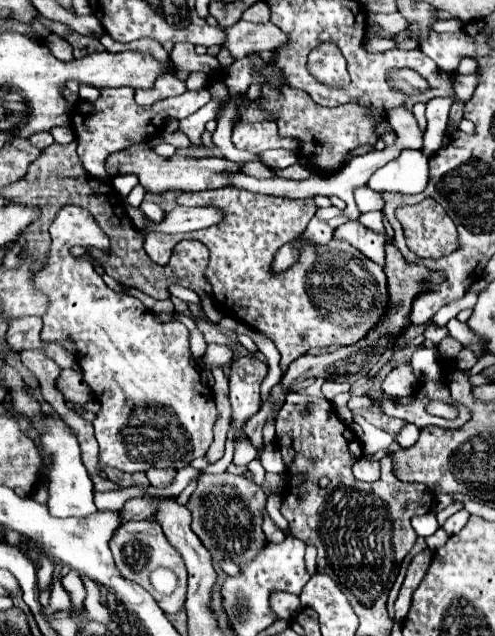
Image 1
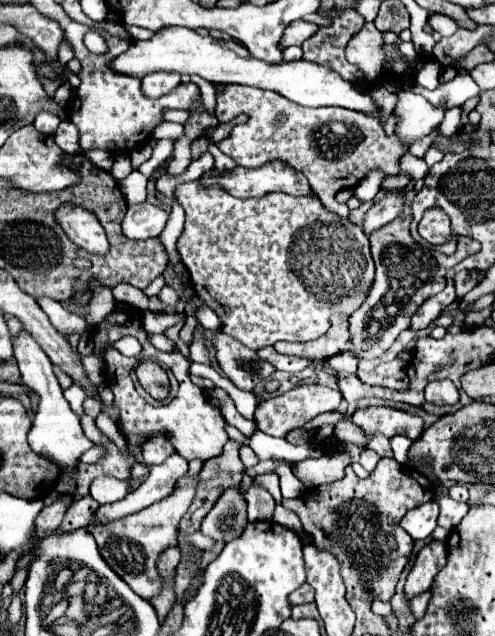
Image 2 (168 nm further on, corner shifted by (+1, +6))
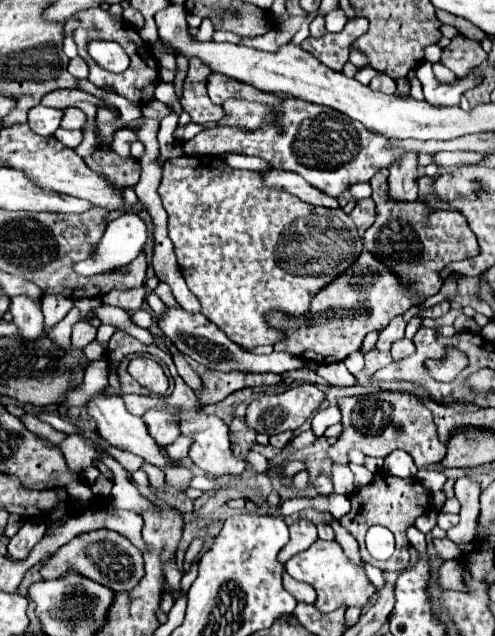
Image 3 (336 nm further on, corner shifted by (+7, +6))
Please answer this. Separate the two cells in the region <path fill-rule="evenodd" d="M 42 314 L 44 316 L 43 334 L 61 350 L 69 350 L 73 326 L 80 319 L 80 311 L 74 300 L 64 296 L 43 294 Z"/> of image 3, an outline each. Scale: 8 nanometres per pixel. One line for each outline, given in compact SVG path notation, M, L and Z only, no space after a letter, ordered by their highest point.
M43 294L41 310L44 316L43 334L64 320L74 306L74 300L64 296Z
M72 307L61 323L58 323L58 325L47 331L47 338L51 339L51 342L61 350L68 351L70 348L71 332L73 326L79 321L81 315L78 310L77 307Z

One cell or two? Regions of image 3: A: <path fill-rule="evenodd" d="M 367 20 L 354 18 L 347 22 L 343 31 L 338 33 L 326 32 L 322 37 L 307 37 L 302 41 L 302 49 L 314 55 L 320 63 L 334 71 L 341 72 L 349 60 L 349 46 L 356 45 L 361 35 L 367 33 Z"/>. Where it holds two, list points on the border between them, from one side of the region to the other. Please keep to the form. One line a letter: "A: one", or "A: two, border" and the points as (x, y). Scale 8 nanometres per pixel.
A: one

